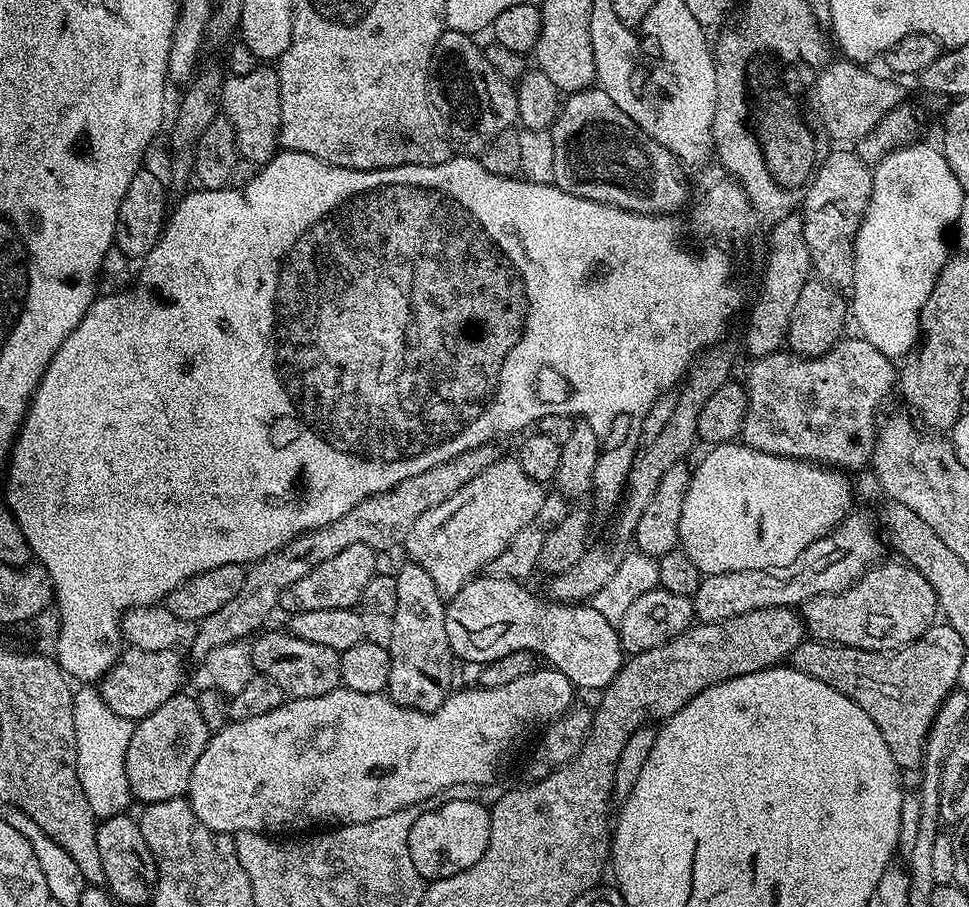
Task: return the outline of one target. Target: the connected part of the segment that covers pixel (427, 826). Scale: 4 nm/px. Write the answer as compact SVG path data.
M451 800L442 806L438 806L429 812L423 812L414 822L410 830L410 858L414 858L414 870L423 876L425 881L441 880L450 878L462 870L470 870L482 854L486 854L486 846L490 842L490 818L491 811L487 807L483 808L480 800Z

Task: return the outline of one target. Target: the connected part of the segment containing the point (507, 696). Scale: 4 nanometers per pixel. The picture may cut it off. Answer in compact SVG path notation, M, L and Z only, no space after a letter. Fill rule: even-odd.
M551 666L537 667L535 672L526 674L507 686L494 686L493 688L464 688L453 691L451 696L438 706L433 712L420 712L418 709L404 708L398 705L384 692L374 694L358 694L358 690L350 690L346 687L330 690L330 694L322 694L318 698L291 698L285 699L282 706L270 710L270 714L258 714L258 718L246 718L245 720L232 720L220 732L209 735L208 745L198 754L198 762L194 762L194 770L190 774L190 786L186 793L186 799L192 805L194 814L210 826L215 832L262 832L265 834L296 834L301 830L312 830L317 826L347 826L349 824L365 824L374 822L374 818L386 818L386 814L394 814L394 810L406 810L415 804L421 804L426 798L446 790L450 786L459 784L475 784L485 786L500 772L508 751L523 738L527 732L532 732L539 726L547 726L553 720L557 720L564 712L573 707L572 700L574 687L570 678L558 672Z

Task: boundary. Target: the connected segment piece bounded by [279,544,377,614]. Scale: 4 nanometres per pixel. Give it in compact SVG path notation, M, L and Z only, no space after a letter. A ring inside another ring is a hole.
M346 546L342 554L334 554L334 558L326 558L322 566L314 566L306 578L298 578L294 586L290 586L282 594L279 602L285 613L305 612L306 610L330 610L331 608L356 608L362 598L362 590L366 590L366 582L377 575L375 556L377 552L370 546Z

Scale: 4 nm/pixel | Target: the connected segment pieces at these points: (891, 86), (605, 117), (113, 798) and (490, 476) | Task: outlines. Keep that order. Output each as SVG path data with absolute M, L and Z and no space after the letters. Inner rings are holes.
M847 58L833 59L820 69L816 83L814 85L814 96L816 92L816 112L820 115L820 120L824 123L824 128L836 140L851 140L857 142L862 139L873 128L888 111L894 110L900 104L905 103L904 88L895 79L883 80L880 76L875 76L869 69L861 64L857 64L855 60Z
M599 86L584 88L571 93L561 103L556 123L550 129L554 146L554 183L556 187L594 202L609 204L627 212L637 212L647 216L679 213L679 208L688 200L688 176L685 165L676 155L656 140L650 140L644 129L633 120Z
M80 686L72 693L74 706L74 734L76 735L76 769L78 782L82 782L82 794L86 794L86 802L90 802L90 810L97 818L118 816L129 811L128 804L133 803L130 782L126 778L126 746L130 746L130 738L136 729L135 723L110 710L99 691L92 686Z
M501 458L494 466L486 466L478 478L470 478L470 482L450 494L446 502L434 506L434 510L426 510L405 538L403 551L408 551L407 559L411 563L430 574L440 596L451 598L506 550L510 538L538 514L545 495L545 485L530 478L530 474L522 470L519 459Z

